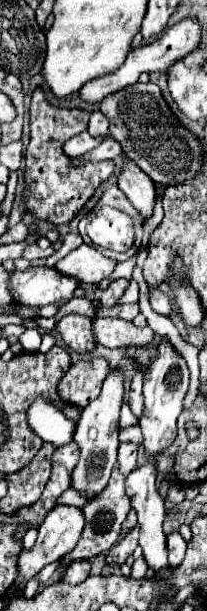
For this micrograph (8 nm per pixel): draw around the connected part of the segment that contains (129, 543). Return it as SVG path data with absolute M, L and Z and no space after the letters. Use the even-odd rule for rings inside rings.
M138 527L132 529L116 547L112 547L106 553L106 565L120 567L126 563L126 559L132 555L132 551L138 547Z

